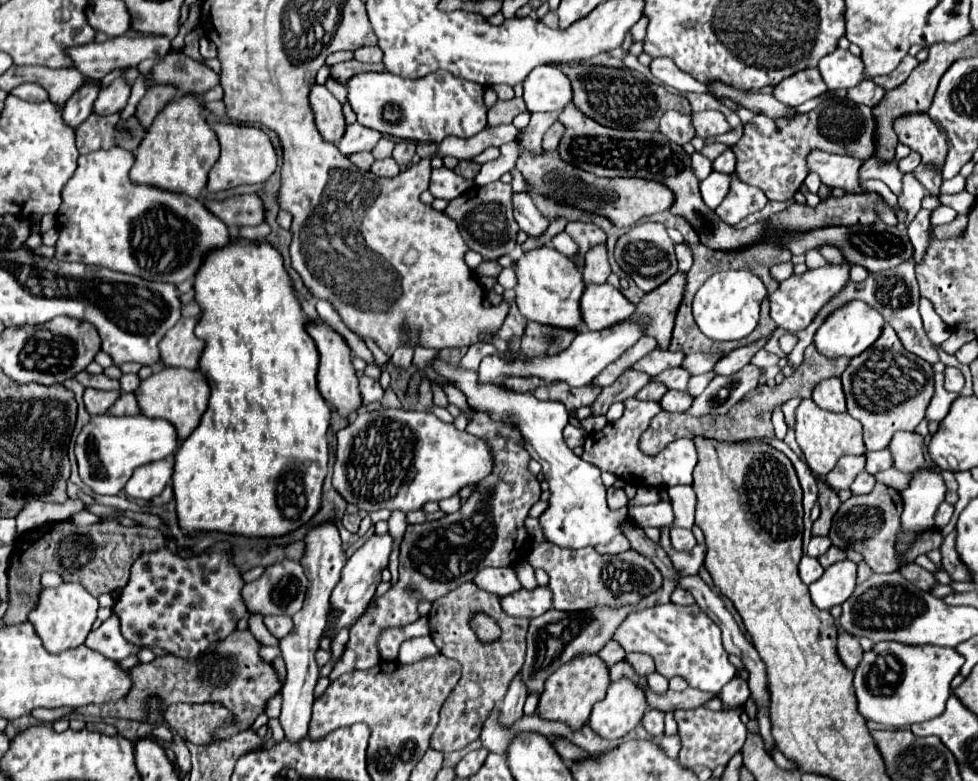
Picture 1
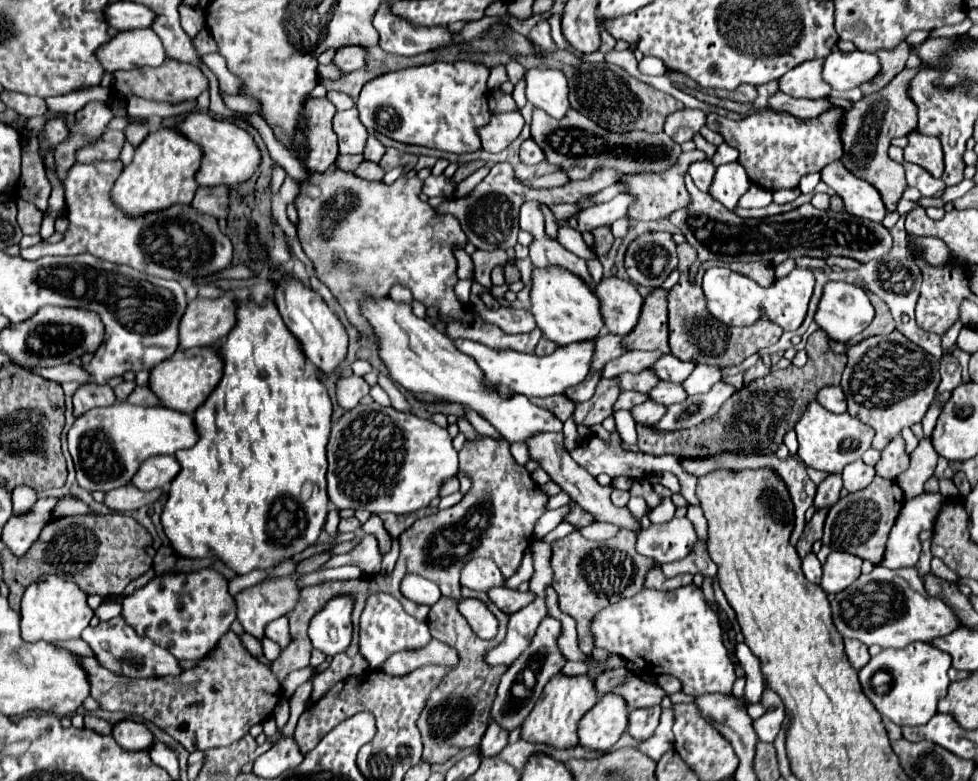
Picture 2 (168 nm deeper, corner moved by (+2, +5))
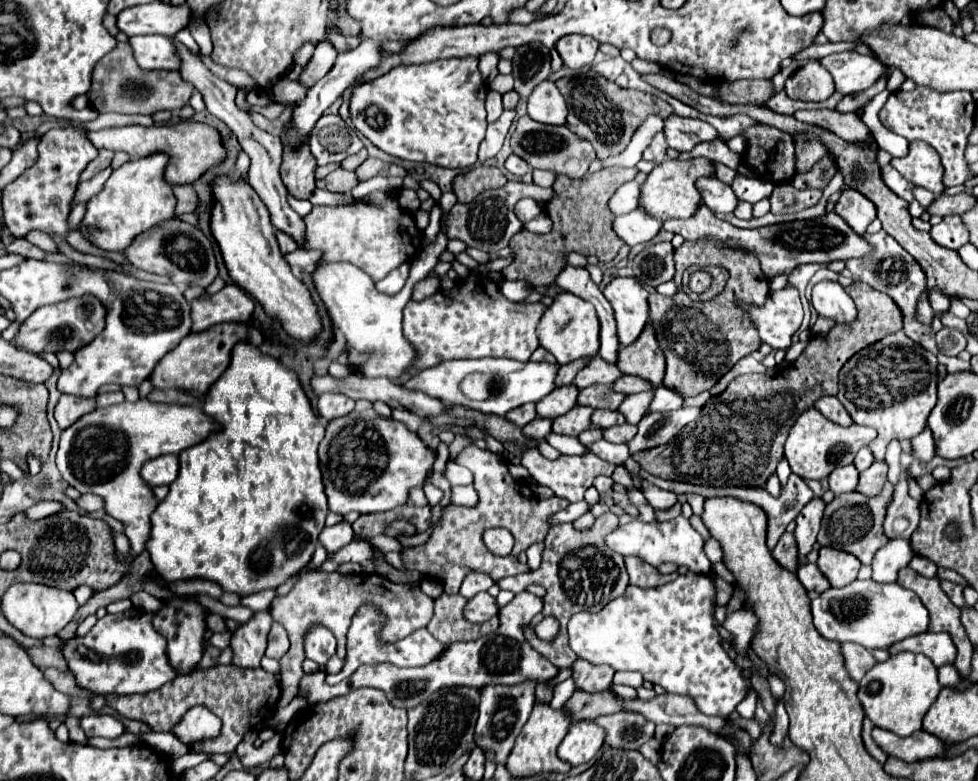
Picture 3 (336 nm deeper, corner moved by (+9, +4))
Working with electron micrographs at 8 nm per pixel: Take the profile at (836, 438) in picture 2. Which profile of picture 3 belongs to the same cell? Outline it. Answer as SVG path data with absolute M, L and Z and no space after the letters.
M811 407L791 427L789 437L785 441L785 457L791 465L791 471L797 473L799 477L803 477L803 479L823 479L833 469L853 463L857 451L861 447L869 445L875 435L877 433L871 427L863 427L863 425L855 425L855 423L849 425L849 427L841 427L841 425L829 421L827 417L823 417L815 407Z

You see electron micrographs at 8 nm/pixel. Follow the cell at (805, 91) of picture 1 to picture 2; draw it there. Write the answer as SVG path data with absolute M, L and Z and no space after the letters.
M810 60L792 68L780 78L780 92L792 98L826 98L830 86L822 80L824 60Z

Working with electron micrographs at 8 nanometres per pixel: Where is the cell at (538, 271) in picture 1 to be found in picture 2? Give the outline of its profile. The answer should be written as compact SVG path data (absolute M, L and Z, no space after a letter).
M536 268L532 284L532 308L536 326L542 330L544 338L556 342L556 346L568 346L574 342L596 340L604 328L600 302L596 294L574 274L560 268Z

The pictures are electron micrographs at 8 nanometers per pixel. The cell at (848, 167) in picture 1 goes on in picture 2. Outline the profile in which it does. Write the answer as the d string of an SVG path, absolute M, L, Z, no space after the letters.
M840 160L828 164L822 172L822 180L842 198L844 210L852 216L882 222L887 210L879 192L868 182L862 182L852 172L844 170Z

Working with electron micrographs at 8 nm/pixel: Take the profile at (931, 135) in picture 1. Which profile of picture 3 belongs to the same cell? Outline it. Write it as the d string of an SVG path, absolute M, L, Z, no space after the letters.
M911 141L909 153L905 157L891 159L891 165L901 171L907 181L925 187L935 195L941 195L945 189L941 181L943 165L939 161L939 155L931 145L925 145L923 141Z

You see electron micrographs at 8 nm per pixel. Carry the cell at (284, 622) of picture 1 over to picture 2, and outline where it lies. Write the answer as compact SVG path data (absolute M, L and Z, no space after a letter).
M282 616L282 618L276 618L272 620L268 626L266 626L266 636L270 640L274 640L280 648L288 646L290 642L290 630L288 630L288 618Z

